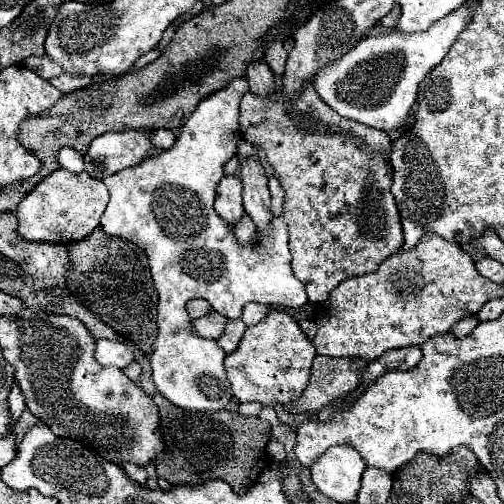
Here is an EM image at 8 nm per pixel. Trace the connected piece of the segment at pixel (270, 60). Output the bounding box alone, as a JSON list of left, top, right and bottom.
[264,41,286,77]

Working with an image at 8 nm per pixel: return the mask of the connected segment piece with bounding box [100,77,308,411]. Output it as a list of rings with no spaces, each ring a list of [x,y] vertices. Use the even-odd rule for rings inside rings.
[[[244,77],[232,79],[228,87],[212,93],[202,99],[194,113],[186,119],[176,135],[176,143],[170,149],[156,151],[152,157],[146,157],[134,167],[126,167],[114,175],[102,179],[110,191],[110,201],[102,215],[102,233],[126,239],[146,251],[150,275],[158,291],[158,337],[154,341],[154,351],[150,355],[152,379],[158,391],[174,405],[190,411],[200,409],[220,409],[226,407],[232,399],[232,389],[224,371],[224,349],[218,347],[214,339],[204,339],[192,331],[192,319],[186,313],[186,303],[194,297],[208,299],[214,311],[228,319],[240,319],[242,307],[246,301],[264,303],[264,305],[282,305],[282,307],[304,307],[308,303],[304,285],[292,275],[292,255],[288,249],[288,227],[281,216],[274,217],[271,229],[262,239],[252,244],[238,245],[234,241],[232,225],[226,225],[214,213],[214,191],[220,179],[224,177],[226,161],[236,155],[238,142],[242,134],[239,127],[240,99],[248,91],[248,81]]]

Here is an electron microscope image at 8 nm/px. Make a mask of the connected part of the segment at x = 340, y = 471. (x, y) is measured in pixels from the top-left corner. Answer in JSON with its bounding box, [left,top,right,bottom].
[310,445,364,503]

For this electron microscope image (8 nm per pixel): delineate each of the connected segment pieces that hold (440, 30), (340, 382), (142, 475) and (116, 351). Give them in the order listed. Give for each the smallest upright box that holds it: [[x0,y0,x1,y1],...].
[[312,7,470,131],[294,355,366,411],[122,463,148,485],[94,339,134,369]]

